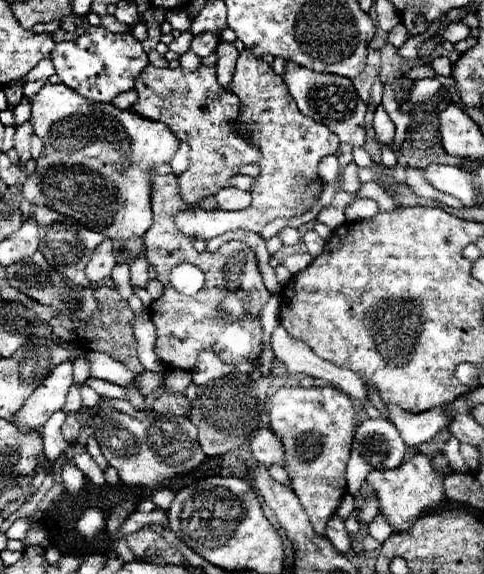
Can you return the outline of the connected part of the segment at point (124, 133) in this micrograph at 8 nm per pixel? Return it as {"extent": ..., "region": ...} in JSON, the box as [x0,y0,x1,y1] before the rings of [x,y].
{"extent":[21,84,181,238],"region":[[[45,84],[45,86],[39,90],[39,94],[31,96],[29,100],[31,100],[31,106],[33,106],[33,112],[31,112],[33,130],[35,130],[35,134],[43,140],[43,146],[45,146],[45,148],[43,148],[43,160],[45,160],[45,164],[37,164],[37,168],[27,176],[27,180],[25,180],[23,188],[21,188],[21,196],[23,196],[29,204],[47,206],[47,208],[51,208],[51,210],[57,210],[57,212],[65,214],[65,216],[71,216],[71,218],[75,218],[77,222],[85,224],[87,228],[91,228],[91,230],[95,230],[95,232],[101,232],[101,234],[107,236],[107,238],[129,238],[131,234],[143,236],[143,234],[147,232],[147,228],[151,226],[151,196],[149,196],[149,192],[151,192],[151,188],[153,188],[153,186],[151,186],[151,184],[153,184],[153,178],[149,176],[149,170],[155,168],[155,166],[161,166],[161,164],[169,164],[169,162],[171,162],[173,154],[177,152],[177,148],[179,148],[179,144],[181,144],[181,142],[177,142],[177,138],[173,136],[173,132],[169,132],[169,128],[167,128],[165,124],[157,122],[157,120],[149,120],[149,118],[145,118],[145,116],[137,116],[133,110],[119,110],[119,108],[113,106],[113,104],[101,104],[101,102],[85,100],[85,96],[79,96],[77,92],[73,92],[73,90],[67,88],[65,84]]]}

